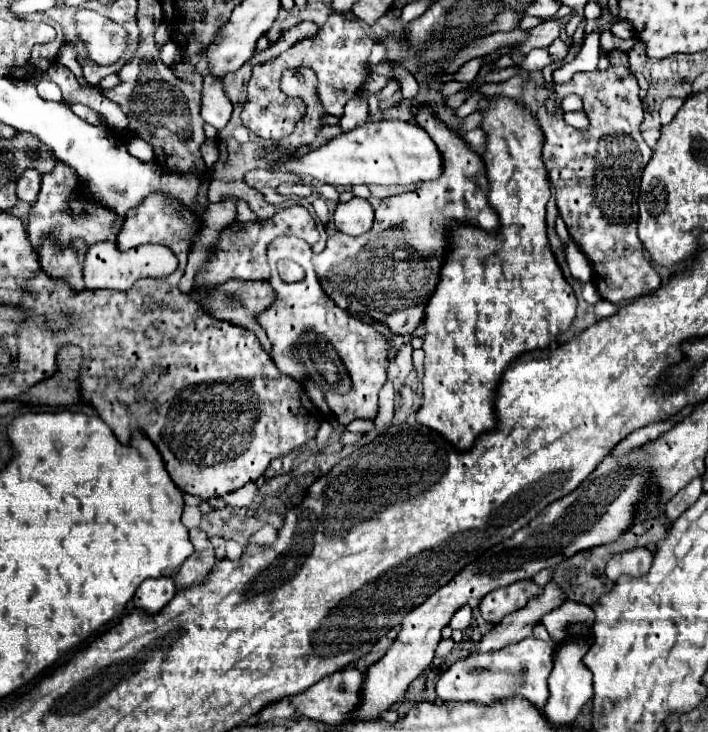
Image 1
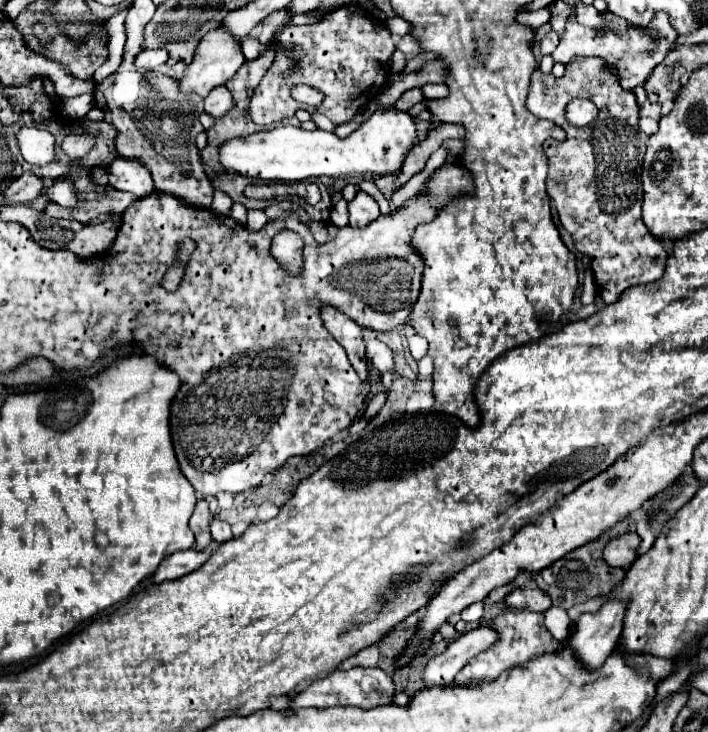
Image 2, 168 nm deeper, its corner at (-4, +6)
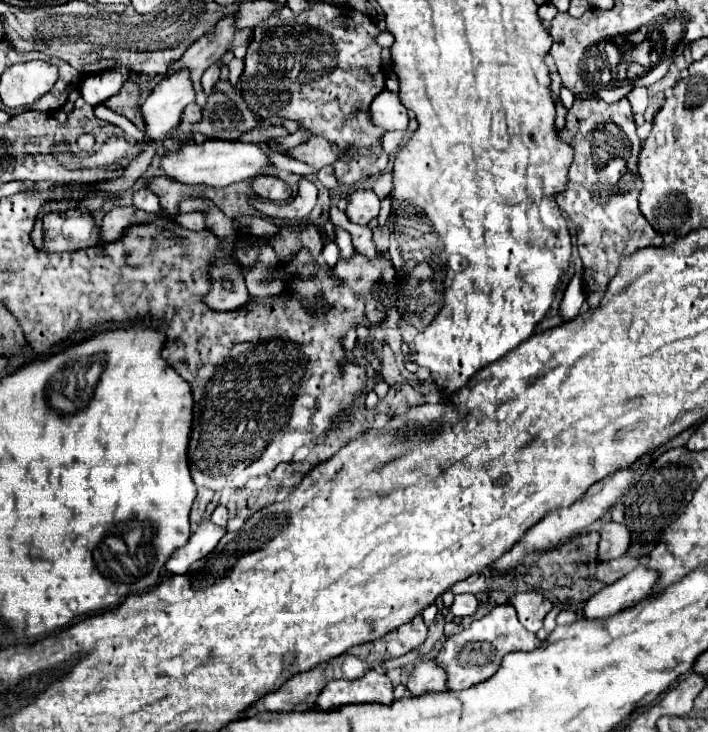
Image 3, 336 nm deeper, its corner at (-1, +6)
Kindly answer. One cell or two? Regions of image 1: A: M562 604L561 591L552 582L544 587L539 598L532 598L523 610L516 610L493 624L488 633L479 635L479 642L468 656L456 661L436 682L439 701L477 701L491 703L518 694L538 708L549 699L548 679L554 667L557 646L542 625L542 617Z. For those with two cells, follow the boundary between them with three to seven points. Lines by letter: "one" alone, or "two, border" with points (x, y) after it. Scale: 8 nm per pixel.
A: two, border (540, 622), (533, 627), (529, 636), (512, 645), (468, 656)

